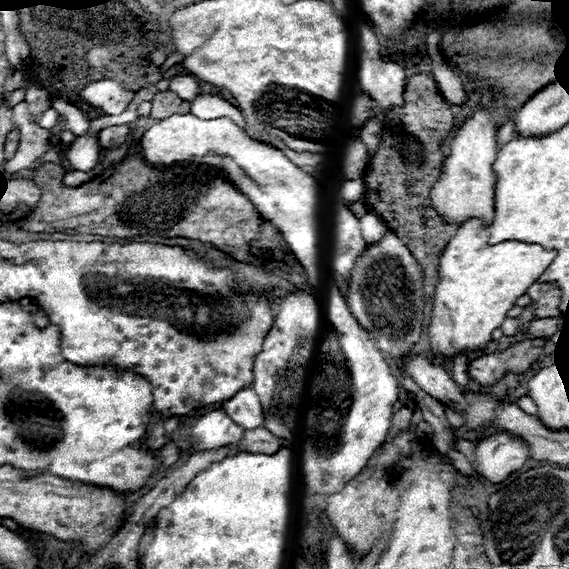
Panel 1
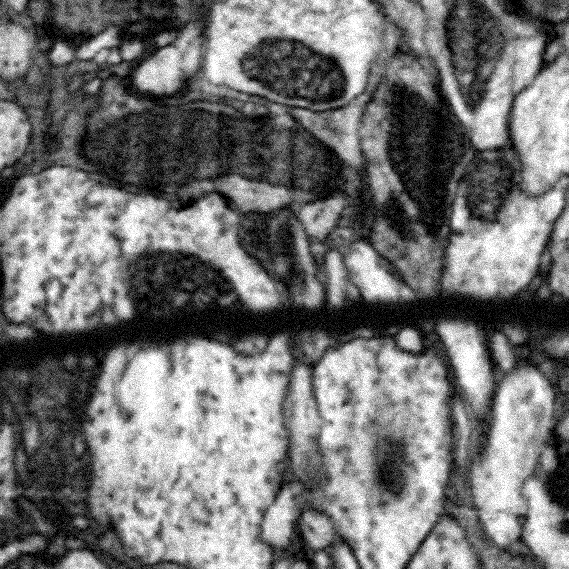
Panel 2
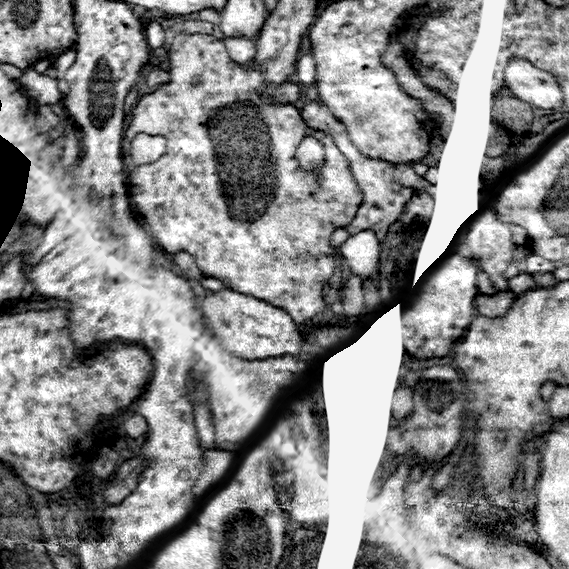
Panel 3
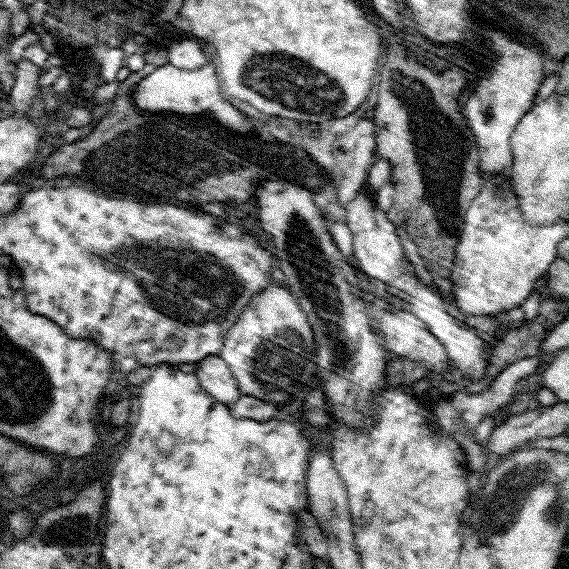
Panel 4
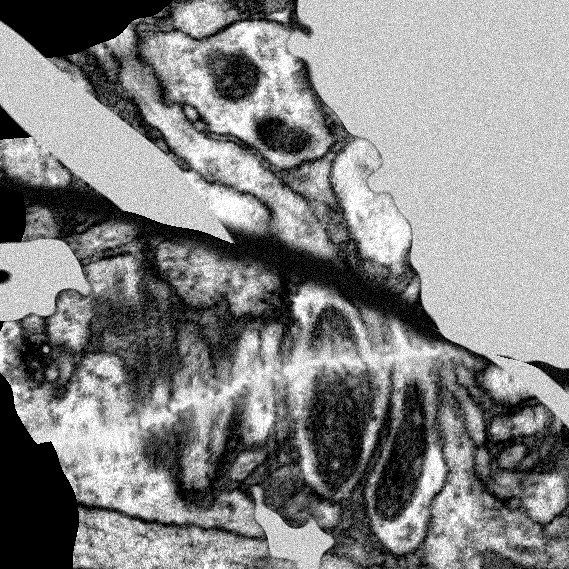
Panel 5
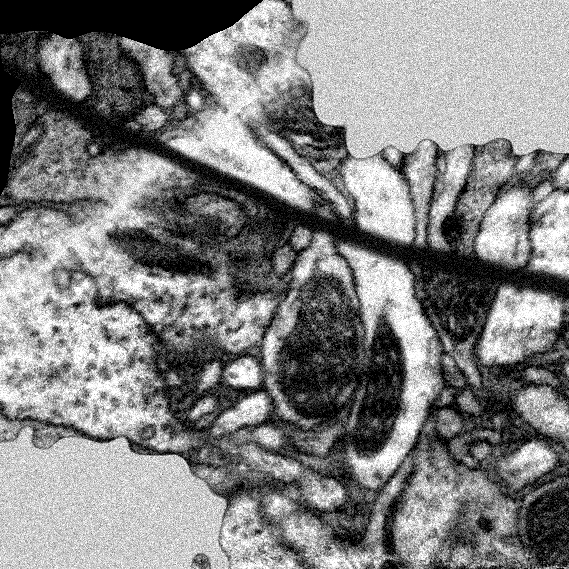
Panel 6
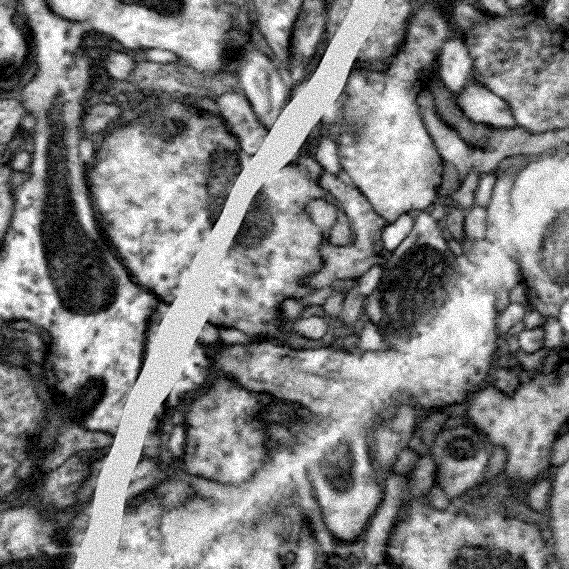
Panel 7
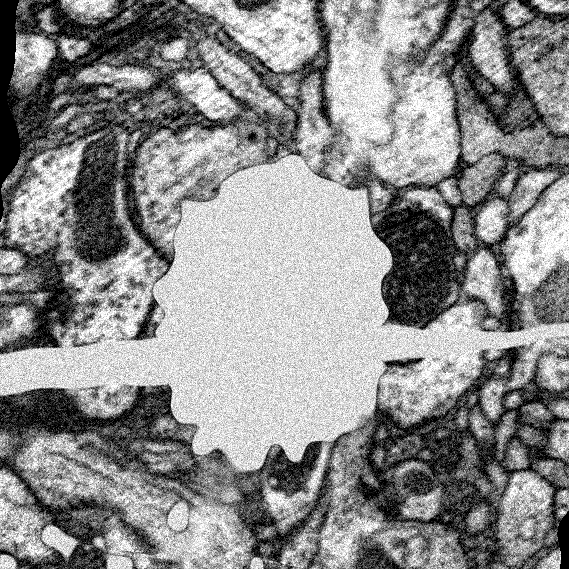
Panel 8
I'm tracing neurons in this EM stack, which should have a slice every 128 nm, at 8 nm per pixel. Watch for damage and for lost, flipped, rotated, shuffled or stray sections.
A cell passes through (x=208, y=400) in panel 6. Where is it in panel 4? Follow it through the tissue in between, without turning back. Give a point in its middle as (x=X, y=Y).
(x=119, y=417)

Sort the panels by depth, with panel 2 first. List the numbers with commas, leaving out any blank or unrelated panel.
2, 4, 1, 6, 5, 8, 7, 3

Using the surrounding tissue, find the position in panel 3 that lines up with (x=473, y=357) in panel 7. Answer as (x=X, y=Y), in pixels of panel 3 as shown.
(x=465, y=301)

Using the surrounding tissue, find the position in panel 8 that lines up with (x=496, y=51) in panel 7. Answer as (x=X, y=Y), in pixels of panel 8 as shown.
(x=526, y=38)

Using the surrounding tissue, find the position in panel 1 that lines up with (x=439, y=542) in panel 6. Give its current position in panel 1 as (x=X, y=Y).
(x=401, y=552)

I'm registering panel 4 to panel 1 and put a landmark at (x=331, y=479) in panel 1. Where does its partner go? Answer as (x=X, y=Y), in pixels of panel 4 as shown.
(x=338, y=455)

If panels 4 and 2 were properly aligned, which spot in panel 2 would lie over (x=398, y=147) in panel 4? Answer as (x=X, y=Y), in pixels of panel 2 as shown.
(x=383, y=139)

